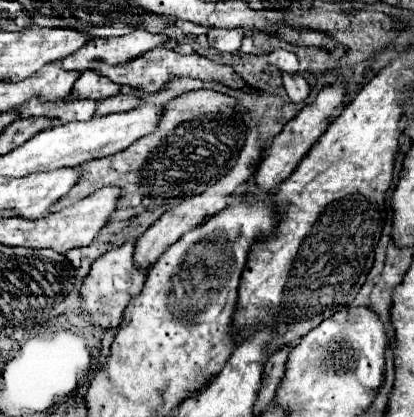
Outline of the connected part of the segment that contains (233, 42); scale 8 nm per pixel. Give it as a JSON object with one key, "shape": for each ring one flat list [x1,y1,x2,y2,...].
{"shape":[[212,27,208,31,208,41,212,47,220,49,220,51,228,51,234,53,240,49,242,39,246,37,246,31,236,27,236,29,220,29,220,27]]}

